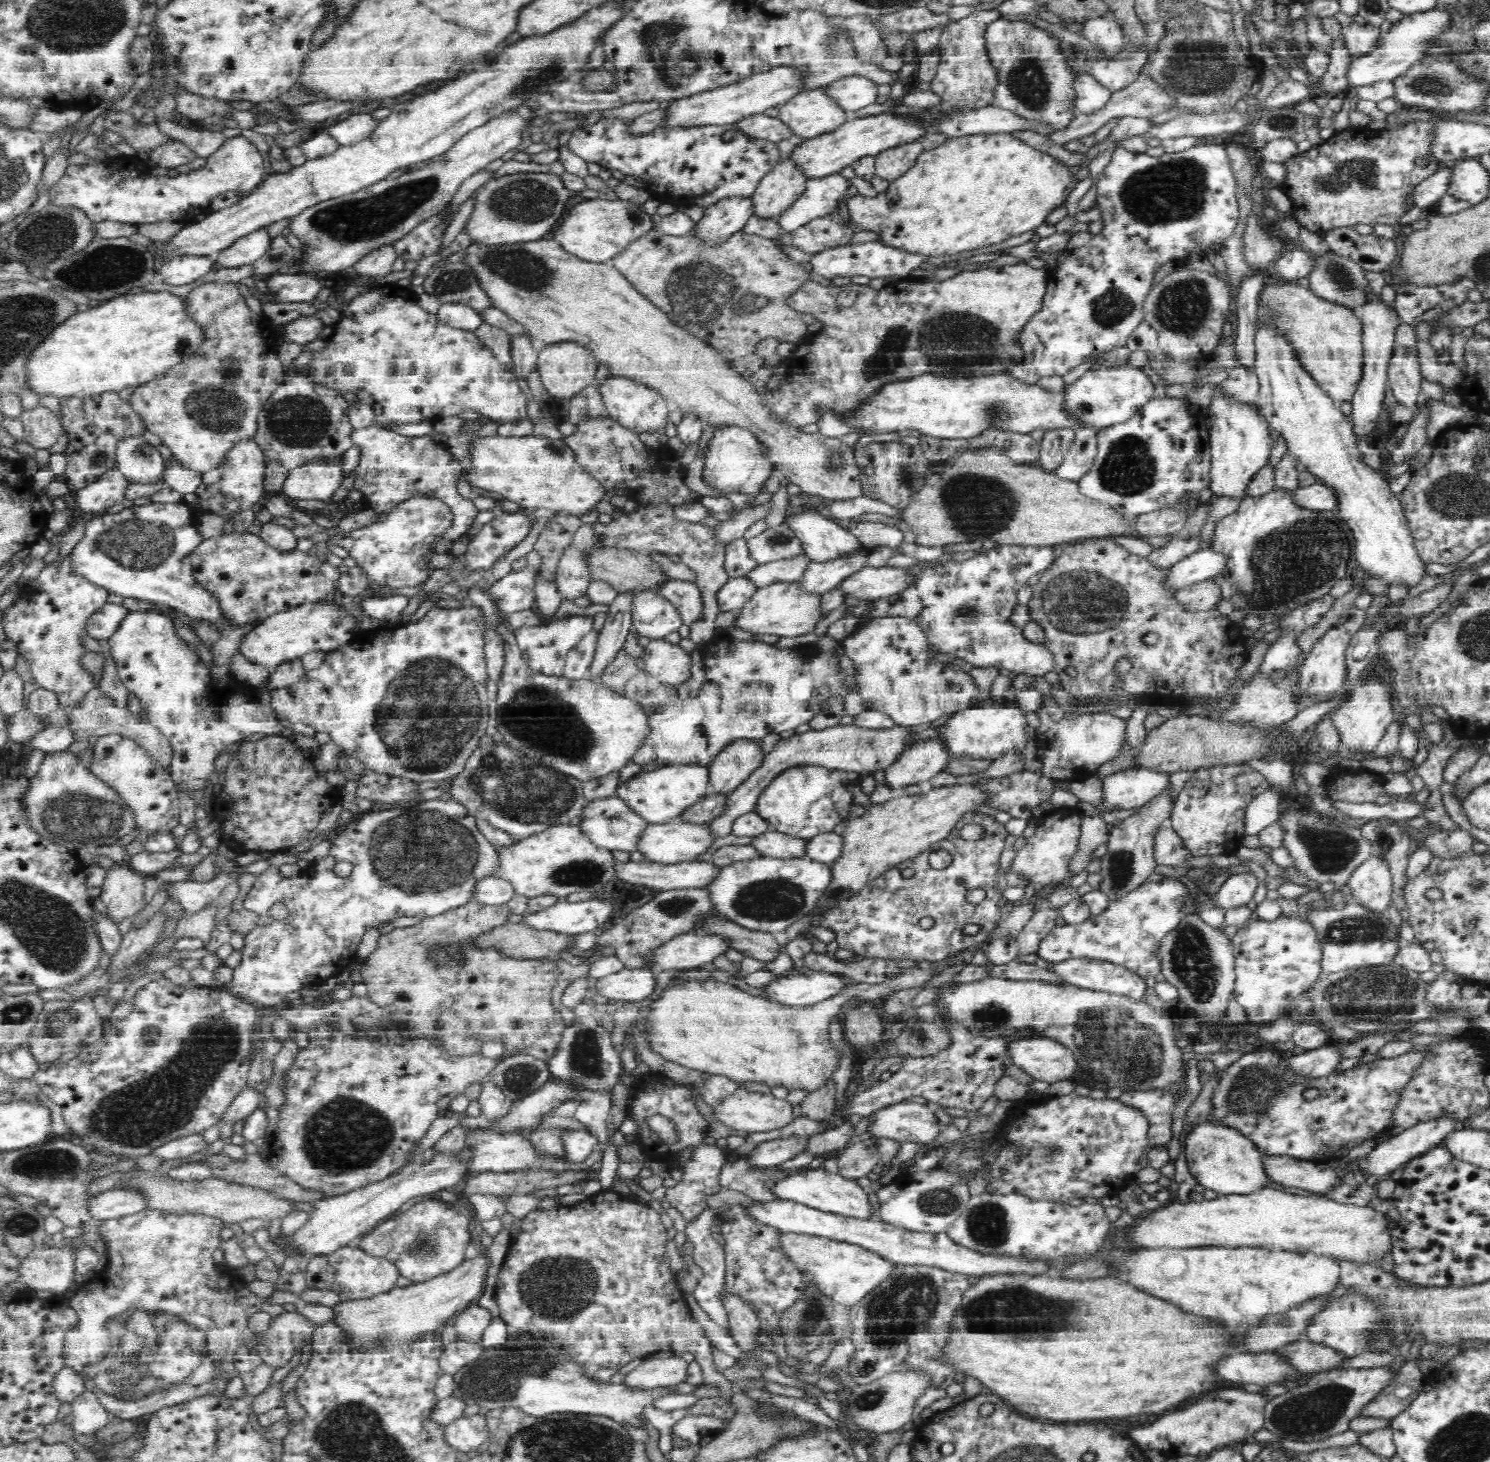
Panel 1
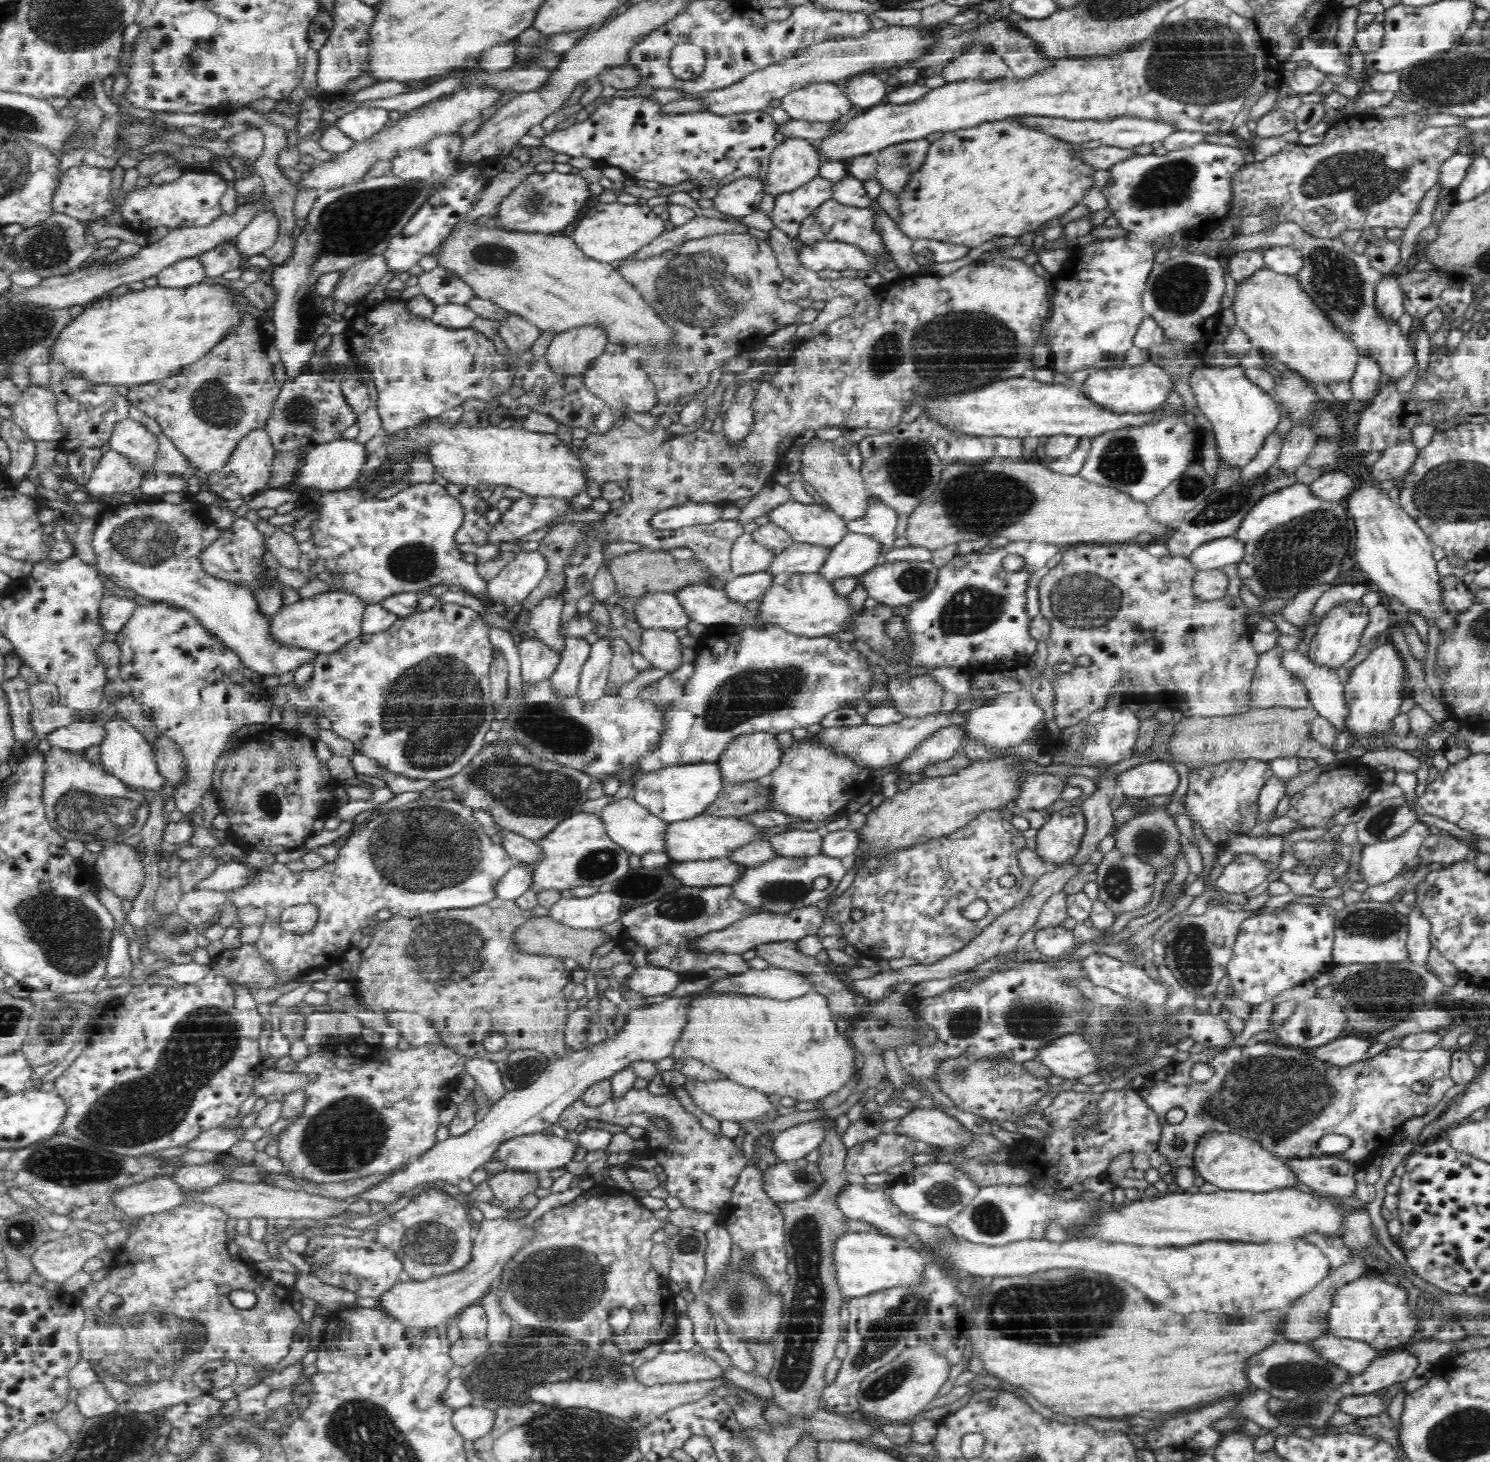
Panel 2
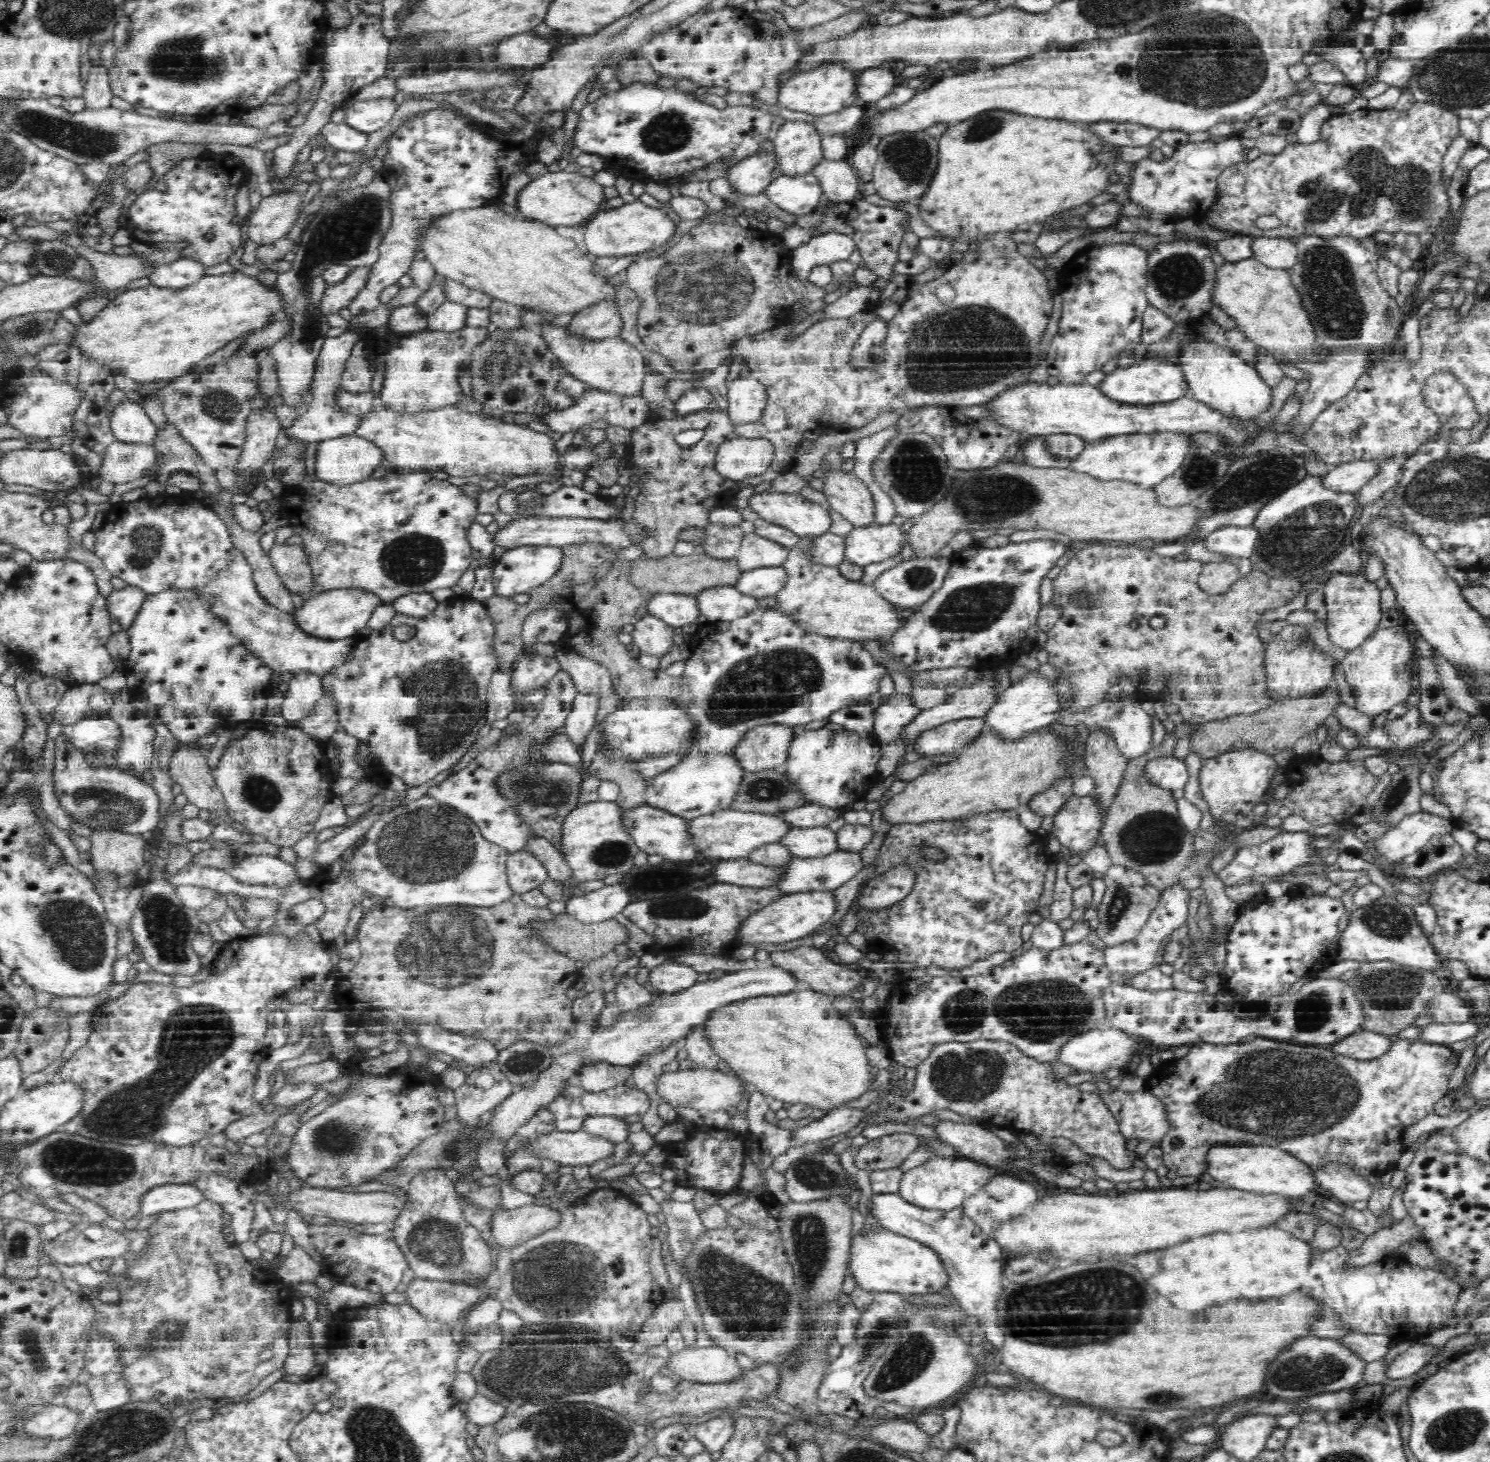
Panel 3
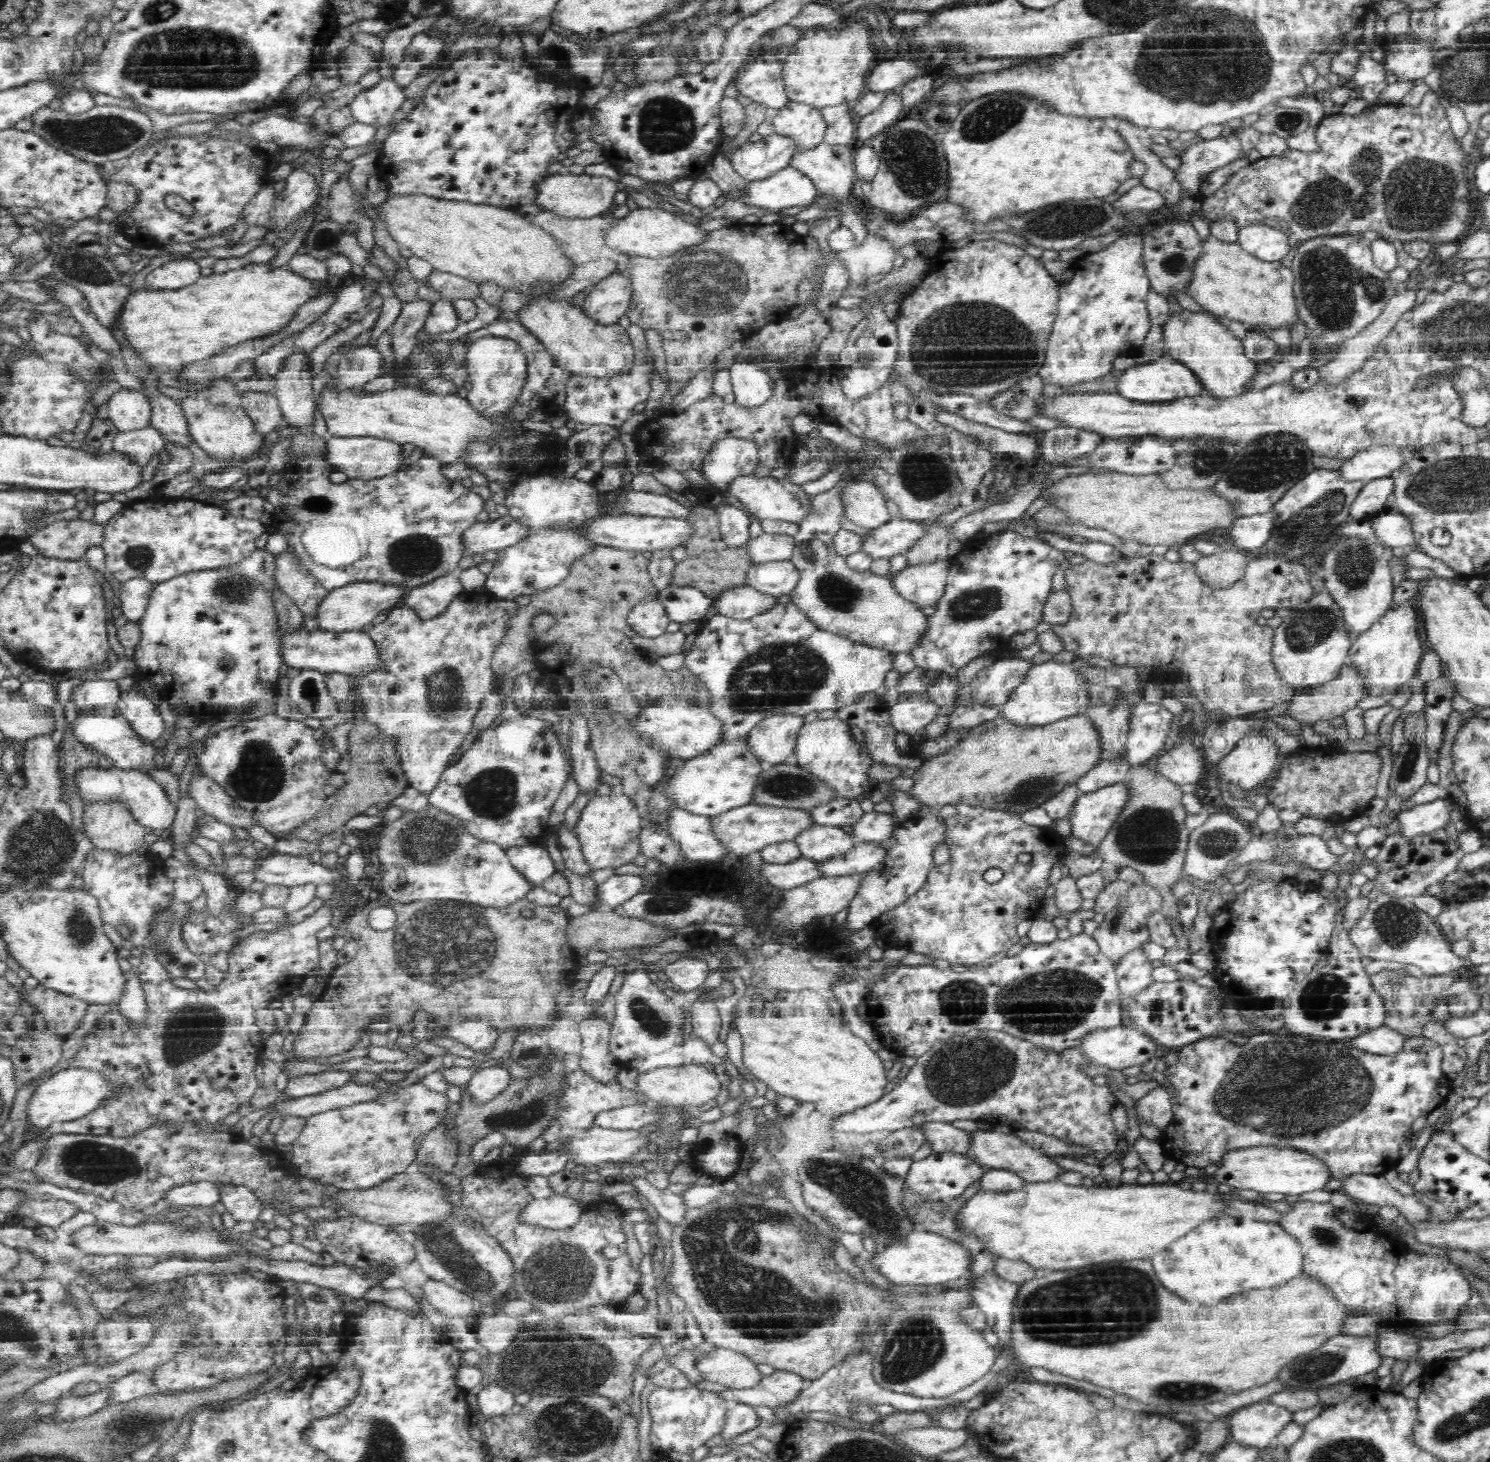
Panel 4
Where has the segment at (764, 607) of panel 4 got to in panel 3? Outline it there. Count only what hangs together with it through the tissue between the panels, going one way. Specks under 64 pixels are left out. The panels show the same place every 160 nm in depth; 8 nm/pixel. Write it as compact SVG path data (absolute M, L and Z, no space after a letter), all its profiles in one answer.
M736 585L709 588L697 597L701 614L710 621L734 620L763 608L758 602L760 598L738 590Z

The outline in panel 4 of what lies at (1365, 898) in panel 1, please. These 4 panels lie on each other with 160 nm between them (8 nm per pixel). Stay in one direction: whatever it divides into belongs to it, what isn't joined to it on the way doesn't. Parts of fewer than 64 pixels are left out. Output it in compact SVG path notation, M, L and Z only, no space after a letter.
M1450 794L1436 798L1431 802L1420 804L1410 812L1400 816L1401 833L1412 838L1414 834L1426 834L1436 828L1444 827L1449 822L1450 814L1457 805Z

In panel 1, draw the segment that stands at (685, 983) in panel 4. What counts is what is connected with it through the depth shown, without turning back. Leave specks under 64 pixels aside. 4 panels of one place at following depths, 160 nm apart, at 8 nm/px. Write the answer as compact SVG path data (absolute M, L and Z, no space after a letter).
M649 967L624 968L620 972L588 980L589 986L610 1002L625 1000L627 1002L647 1002L652 992L656 990L656 974Z

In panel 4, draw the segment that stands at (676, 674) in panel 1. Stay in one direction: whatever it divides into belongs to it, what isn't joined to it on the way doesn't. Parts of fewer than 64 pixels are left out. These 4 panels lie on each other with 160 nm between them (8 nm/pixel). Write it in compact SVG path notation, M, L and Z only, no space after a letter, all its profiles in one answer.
M657 598L638 600L627 614L627 623L642 636L660 636L670 622L663 602Z

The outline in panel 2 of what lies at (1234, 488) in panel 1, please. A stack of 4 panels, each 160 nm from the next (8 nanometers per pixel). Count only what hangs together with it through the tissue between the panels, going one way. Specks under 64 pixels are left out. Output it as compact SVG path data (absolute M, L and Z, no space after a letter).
M1198 362L1190 370L1189 383L1202 414L1213 424L1221 460L1243 467L1256 454L1258 446L1262 446L1264 438L1278 426L1281 411L1273 394L1258 386L1240 365L1218 368Z

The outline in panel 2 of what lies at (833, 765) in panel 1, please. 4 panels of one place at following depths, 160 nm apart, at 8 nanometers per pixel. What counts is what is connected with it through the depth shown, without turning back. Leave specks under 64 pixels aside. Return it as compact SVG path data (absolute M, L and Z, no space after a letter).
M954 710L932 712L924 716L904 717L899 723L894 723L886 727L873 727L866 723L858 728L823 728L818 734L812 735L820 739L824 745L834 745L840 751L848 753L848 756L854 757L856 763L870 767L874 770L890 767L895 763L900 764L913 752L922 740L929 738L940 728L950 725L963 724L970 716L971 710Z

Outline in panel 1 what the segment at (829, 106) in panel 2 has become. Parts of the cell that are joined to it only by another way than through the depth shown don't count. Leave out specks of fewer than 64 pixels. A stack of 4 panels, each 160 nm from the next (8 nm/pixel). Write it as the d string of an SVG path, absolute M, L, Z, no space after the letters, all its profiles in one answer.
M824 87L810 88L796 94L779 106L779 117L788 126L793 128L793 132L799 137L817 137L818 135L832 132L850 118L850 113L844 110L833 96Z

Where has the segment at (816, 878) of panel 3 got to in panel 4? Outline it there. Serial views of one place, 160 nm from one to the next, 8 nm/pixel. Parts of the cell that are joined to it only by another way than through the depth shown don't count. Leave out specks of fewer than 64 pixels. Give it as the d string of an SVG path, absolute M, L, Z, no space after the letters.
M858 842L847 855L823 861L824 875L844 875L858 872L868 873L886 858L889 850L881 842Z

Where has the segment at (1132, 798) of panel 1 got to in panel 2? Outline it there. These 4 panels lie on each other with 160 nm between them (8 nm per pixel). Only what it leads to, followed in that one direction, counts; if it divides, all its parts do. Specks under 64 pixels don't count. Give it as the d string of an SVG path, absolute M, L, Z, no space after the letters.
M1156 756L1148 764L1140 764L1123 772L1118 788L1124 795L1153 797L1172 796L1178 785L1179 774L1176 768L1158 761Z

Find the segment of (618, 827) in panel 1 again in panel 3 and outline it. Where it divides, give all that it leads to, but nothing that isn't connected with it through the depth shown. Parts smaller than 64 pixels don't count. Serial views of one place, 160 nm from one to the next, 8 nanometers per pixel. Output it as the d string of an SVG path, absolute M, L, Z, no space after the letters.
M649 805L638 806L634 810L625 810L626 828L633 836L634 842L642 851L649 854L660 854L668 860L696 860L701 850L693 841L691 833L692 820L664 809L656 809Z

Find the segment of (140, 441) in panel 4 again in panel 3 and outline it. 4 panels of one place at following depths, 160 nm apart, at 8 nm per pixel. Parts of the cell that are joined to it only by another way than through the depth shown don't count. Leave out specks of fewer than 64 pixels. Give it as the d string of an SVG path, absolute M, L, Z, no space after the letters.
M115 439L105 452L98 473L115 485L144 477L160 456L152 442L124 442Z

